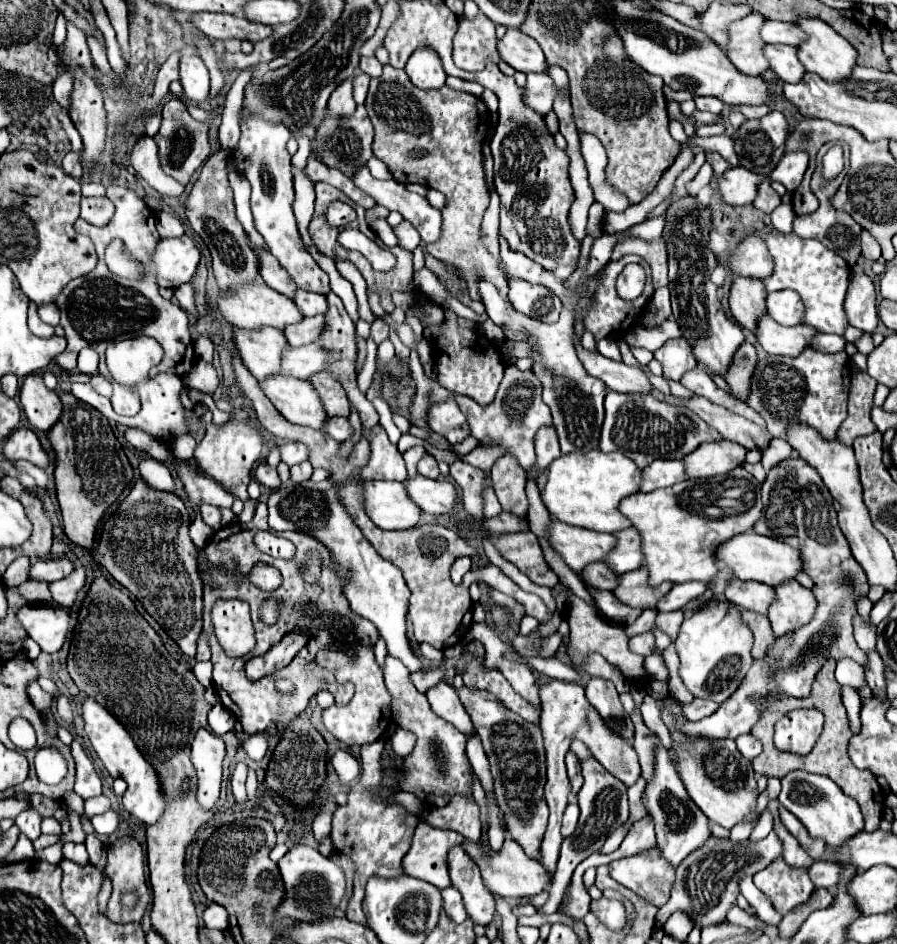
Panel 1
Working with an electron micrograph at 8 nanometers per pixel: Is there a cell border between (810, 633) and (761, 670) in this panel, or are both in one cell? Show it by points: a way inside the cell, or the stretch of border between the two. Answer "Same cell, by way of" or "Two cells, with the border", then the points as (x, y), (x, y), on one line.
Same cell, by way of (787, 659)

